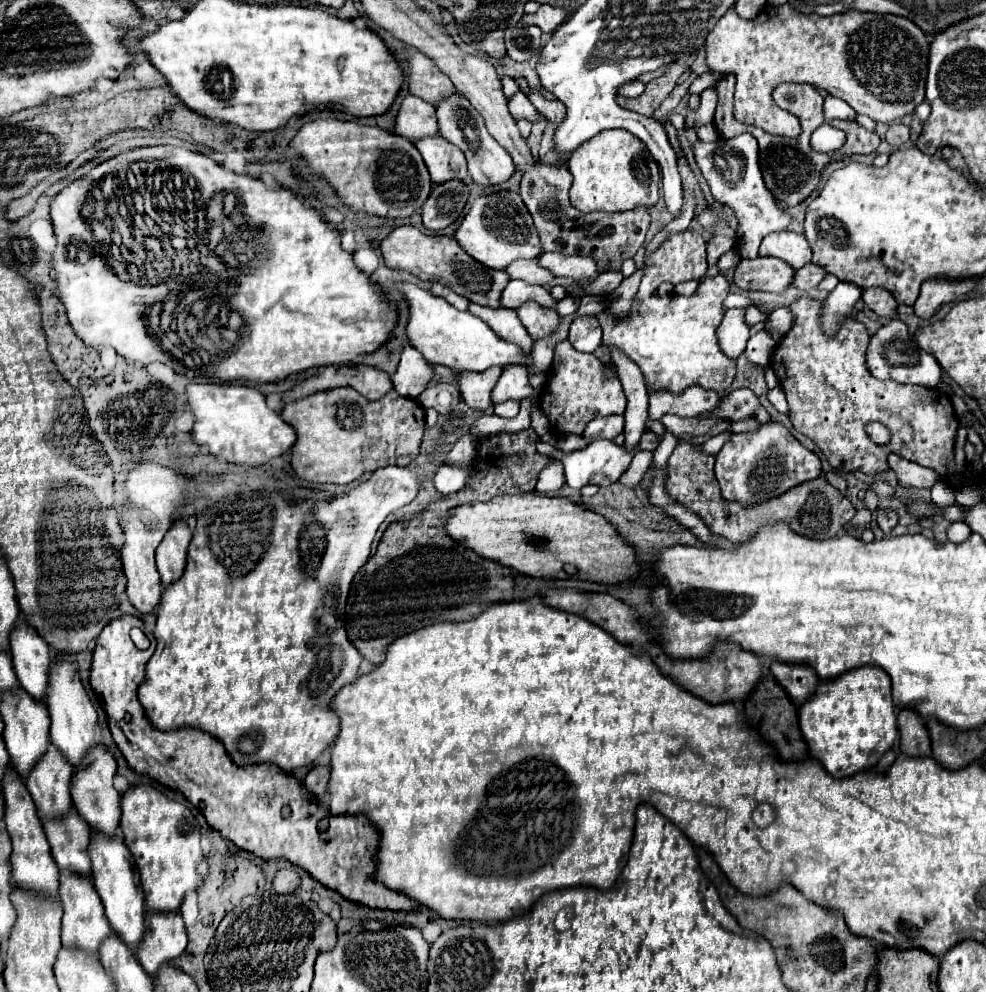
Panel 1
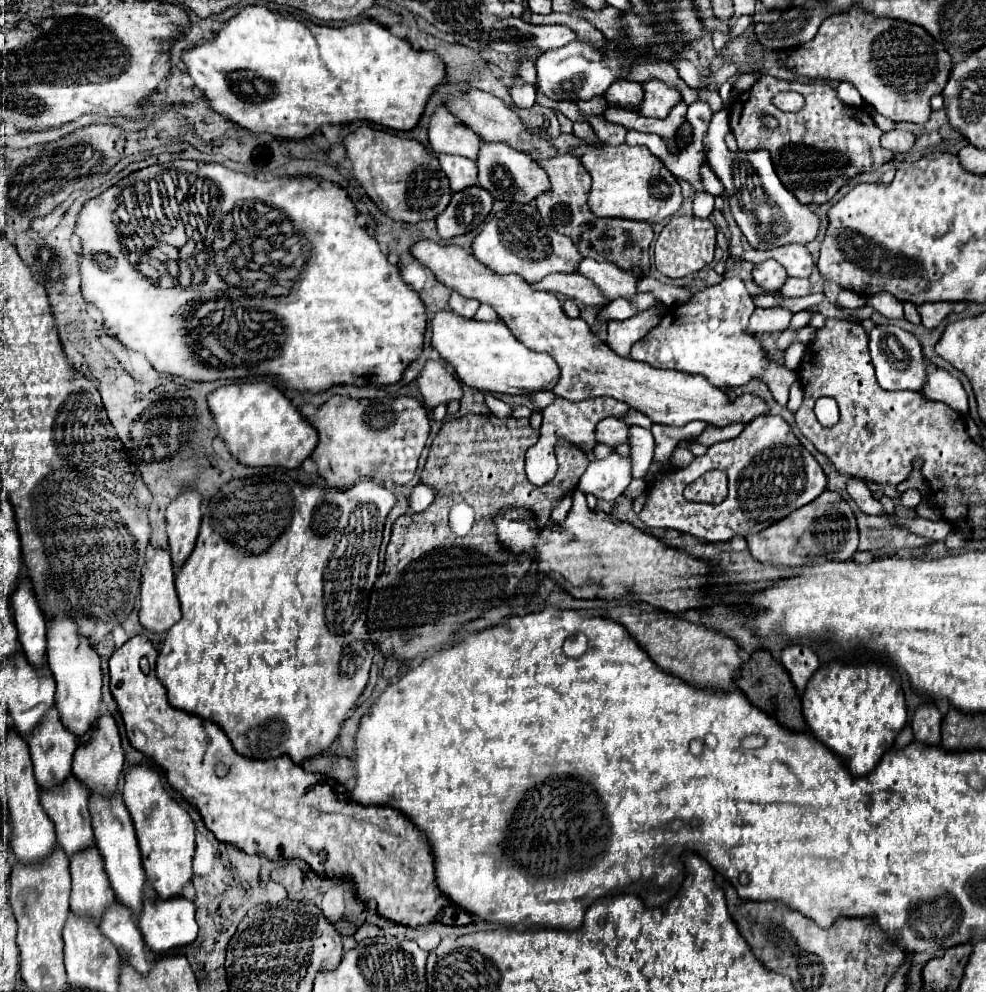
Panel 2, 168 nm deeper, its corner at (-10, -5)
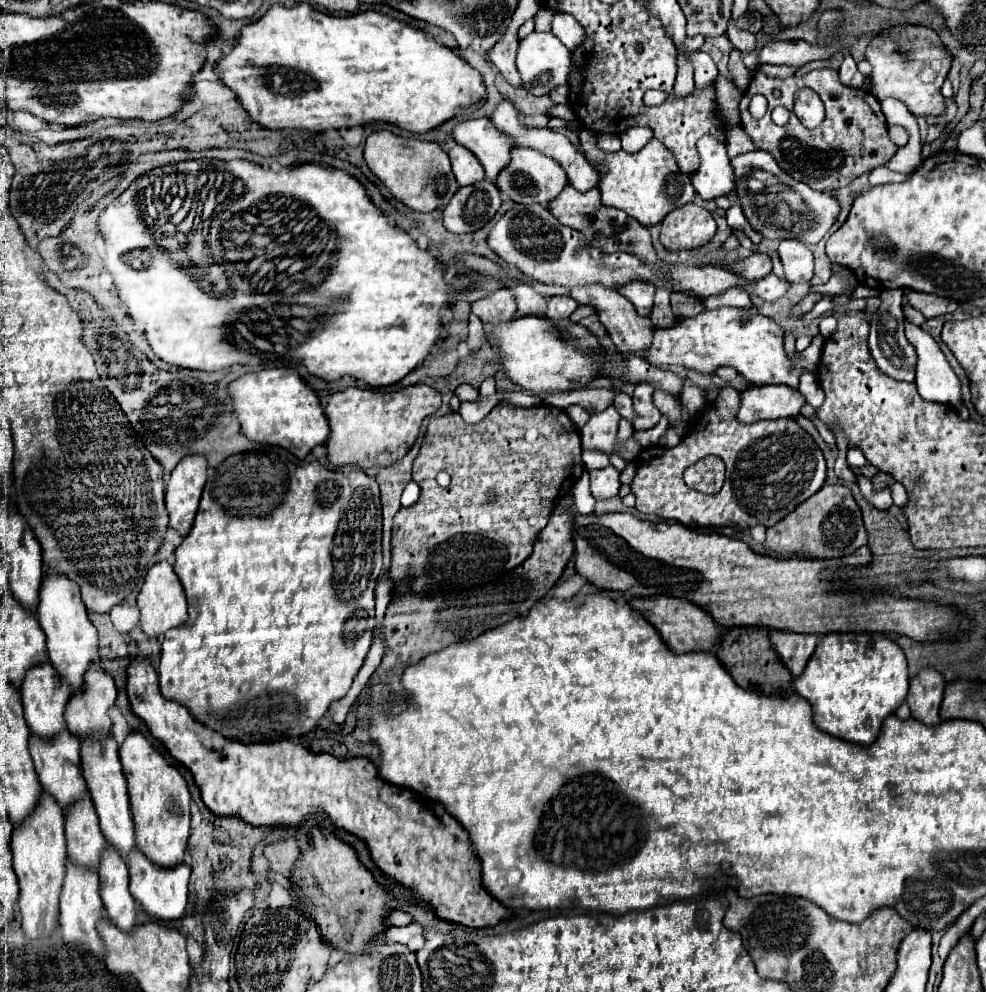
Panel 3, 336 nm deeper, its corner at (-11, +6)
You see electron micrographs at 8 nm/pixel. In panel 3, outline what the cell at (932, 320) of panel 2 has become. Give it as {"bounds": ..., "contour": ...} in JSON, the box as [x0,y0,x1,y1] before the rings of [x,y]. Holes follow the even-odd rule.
{"bounds":[906,290,956,318],"contour":[[[906,290],[910,304],[920,310],[926,318],[936,318],[940,314],[948,314],[956,310],[956,302],[942,298],[942,296],[932,296],[932,294],[924,294],[924,292],[916,292],[916,290]]]}

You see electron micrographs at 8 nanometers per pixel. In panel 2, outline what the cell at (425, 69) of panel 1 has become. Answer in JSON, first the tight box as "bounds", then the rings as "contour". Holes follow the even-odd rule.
{"bounds":[447,89,559,161],"contour":[[[471,89],[463,97],[453,99],[451,103],[447,103],[447,107],[459,121],[463,121],[467,127],[471,127],[483,141],[503,141],[503,143],[511,145],[513,149],[521,149],[523,153],[531,155],[537,161],[543,159],[543,157],[557,157],[559,155],[557,149],[553,147],[553,143],[547,137],[529,131],[523,125],[523,121],[519,119],[519,115],[515,113],[515,109],[509,107],[507,103],[503,103],[501,99],[497,99],[491,93],[485,93],[485,91],[479,91],[479,89]]]}

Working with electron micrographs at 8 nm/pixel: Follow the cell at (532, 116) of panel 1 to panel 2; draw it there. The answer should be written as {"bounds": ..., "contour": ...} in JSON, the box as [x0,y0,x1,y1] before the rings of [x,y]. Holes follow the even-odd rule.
{"bounds":[509,77,535,109],"contour":[[[513,77],[511,85],[509,85],[509,93],[511,93],[515,107],[531,109],[535,103],[535,85],[525,83],[521,77]]]}

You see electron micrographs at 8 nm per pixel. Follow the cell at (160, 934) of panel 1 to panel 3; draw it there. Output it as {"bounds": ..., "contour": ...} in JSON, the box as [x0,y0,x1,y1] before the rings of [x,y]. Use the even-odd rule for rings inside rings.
{"bounds":[128,850,190,922],"contour":[[[136,850],[136,854],[132,854],[132,862],[128,862],[128,870],[130,870],[130,892],[150,918],[170,922],[180,920],[186,914],[188,880],[190,880],[190,868],[186,864],[176,866],[176,870],[160,870],[158,866],[152,866],[152,862],[148,862]]]}

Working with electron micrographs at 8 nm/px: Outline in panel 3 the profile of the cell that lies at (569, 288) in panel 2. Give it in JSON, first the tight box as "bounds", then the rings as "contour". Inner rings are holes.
{"bounds":[570,284,654,354],"contour":[[[590,284],[590,286],[574,286],[570,290],[570,296],[578,302],[578,304],[588,304],[588,306],[594,306],[598,310],[598,318],[600,322],[604,324],[604,328],[608,330],[614,346],[620,350],[620,352],[638,352],[642,354],[650,342],[652,342],[652,328],[654,324],[650,322],[650,318],[644,318],[640,314],[636,314],[632,302],[628,298],[624,298],[618,290],[614,288],[608,288],[604,284]]]}

